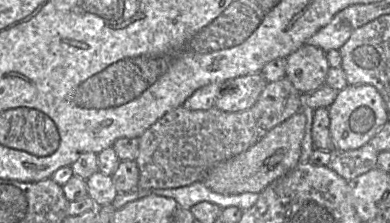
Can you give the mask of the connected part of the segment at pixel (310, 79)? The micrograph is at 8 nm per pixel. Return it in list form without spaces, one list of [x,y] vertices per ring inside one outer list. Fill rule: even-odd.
[[[304,44],[286,57],[285,77],[300,93],[307,93],[325,84],[329,68],[324,50]]]

